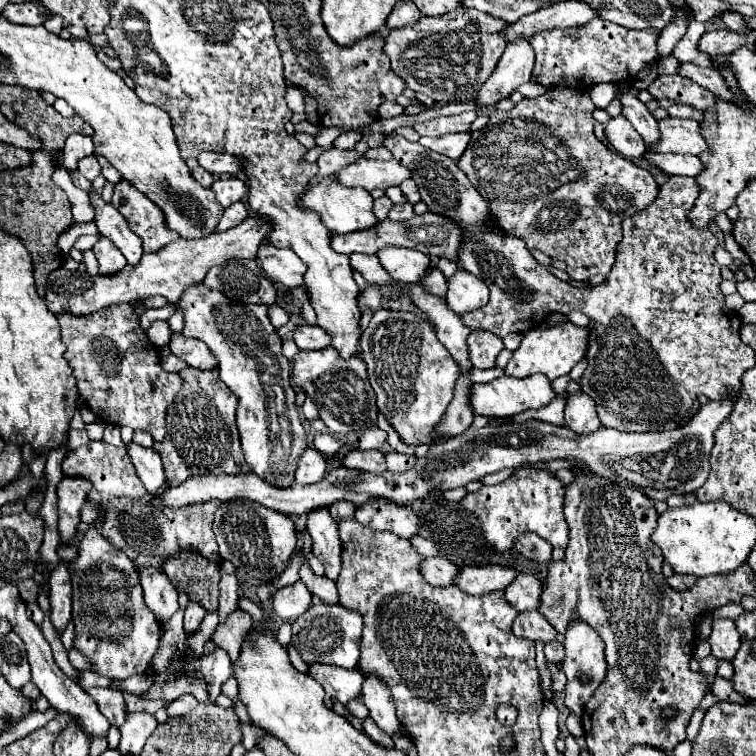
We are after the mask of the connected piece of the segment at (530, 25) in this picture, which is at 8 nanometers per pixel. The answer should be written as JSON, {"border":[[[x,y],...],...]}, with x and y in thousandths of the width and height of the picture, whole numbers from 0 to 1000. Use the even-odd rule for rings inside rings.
{"border":[[[746,1],[743,7],[728,7],[728,12],[712,12],[712,17],[701,17],[688,22],[664,38],[669,54],[685,54],[685,49],[701,52],[706,44],[717,44],[722,38],[746,38],[759,33],[775,33],[788,22],[788,15],[770,1]]]}

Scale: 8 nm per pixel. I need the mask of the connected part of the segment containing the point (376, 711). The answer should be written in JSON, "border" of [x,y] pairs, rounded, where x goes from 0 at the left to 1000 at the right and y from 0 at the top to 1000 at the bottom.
{"border":[[[495,893],[495,896],[484,896],[481,901],[481,922],[479,922],[481,933],[489,940],[489,948],[495,951],[495,956],[516,975],[521,972],[532,972],[532,962],[529,954],[524,948],[521,940],[521,930],[519,930],[519,919],[516,911]]]}

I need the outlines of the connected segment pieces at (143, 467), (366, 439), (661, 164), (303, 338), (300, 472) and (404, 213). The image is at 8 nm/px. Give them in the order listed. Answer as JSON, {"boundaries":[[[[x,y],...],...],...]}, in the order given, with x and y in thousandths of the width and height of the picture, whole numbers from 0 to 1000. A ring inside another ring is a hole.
{"boundaries":[[[[169,586],[169,602],[183,623],[185,636],[196,647],[196,652],[206,652],[209,647],[217,644],[217,639],[220,639],[217,618],[214,618],[212,602],[204,594],[190,594],[185,589]]],[[[492,565],[492,567],[487,567],[487,570],[476,578],[474,594],[479,594],[479,597],[503,594],[503,591],[508,589],[508,583],[511,583],[511,570],[505,570],[505,567],[500,567],[500,565]]],[[[852,202],[852,210],[881,231],[907,231],[921,234],[929,224],[929,216],[921,205],[889,205],[889,202]]],[[[394,430],[389,438],[389,454],[399,464],[429,462],[437,456],[437,443],[429,435],[423,435],[421,430]]],[[[405,591],[405,597],[399,599],[397,610],[394,610],[394,620],[392,620],[392,636],[399,642],[410,642],[410,639],[421,639],[431,626],[431,610],[426,604],[423,597]]],[[[542,269],[521,271],[521,274],[516,276],[516,282],[513,282],[513,287],[516,287],[519,292],[540,292],[540,290],[548,287],[548,284],[550,284],[550,282],[548,282],[548,276],[545,276]]]]}

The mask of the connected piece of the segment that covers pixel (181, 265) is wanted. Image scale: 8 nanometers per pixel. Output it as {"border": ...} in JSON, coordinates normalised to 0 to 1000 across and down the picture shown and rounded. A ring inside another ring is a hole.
{"border":[[[328,287],[304,306],[280,308],[267,316],[235,316],[212,329],[209,335],[190,335],[183,351],[167,351],[153,364],[119,366],[111,356],[90,358],[79,353],[63,366],[63,382],[58,398],[69,414],[93,411],[106,417],[132,411],[159,398],[175,401],[180,396],[193,396],[201,390],[214,390],[222,396],[222,401],[233,401],[249,377],[265,374],[270,369],[278,353],[304,343],[336,343],[341,327],[349,319],[352,319],[352,292],[341,292],[341,287]]]}

